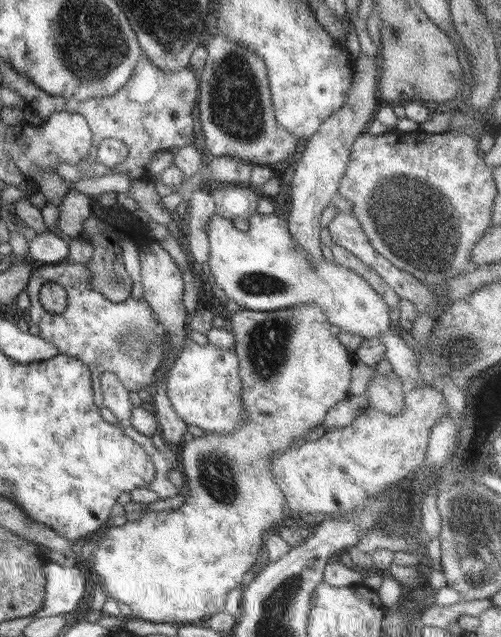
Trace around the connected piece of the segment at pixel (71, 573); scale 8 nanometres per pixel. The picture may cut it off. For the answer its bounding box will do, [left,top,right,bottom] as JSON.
[32,561,84,619]

